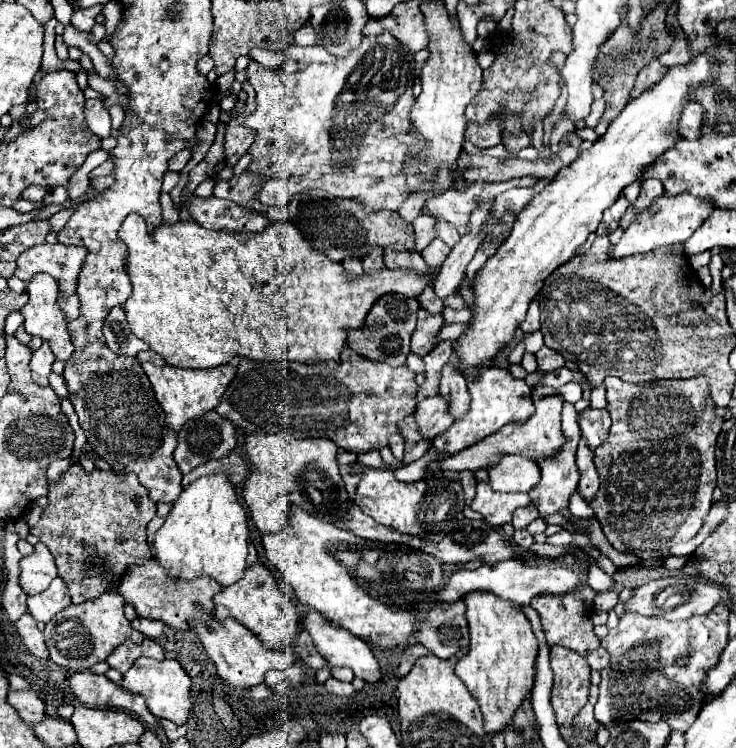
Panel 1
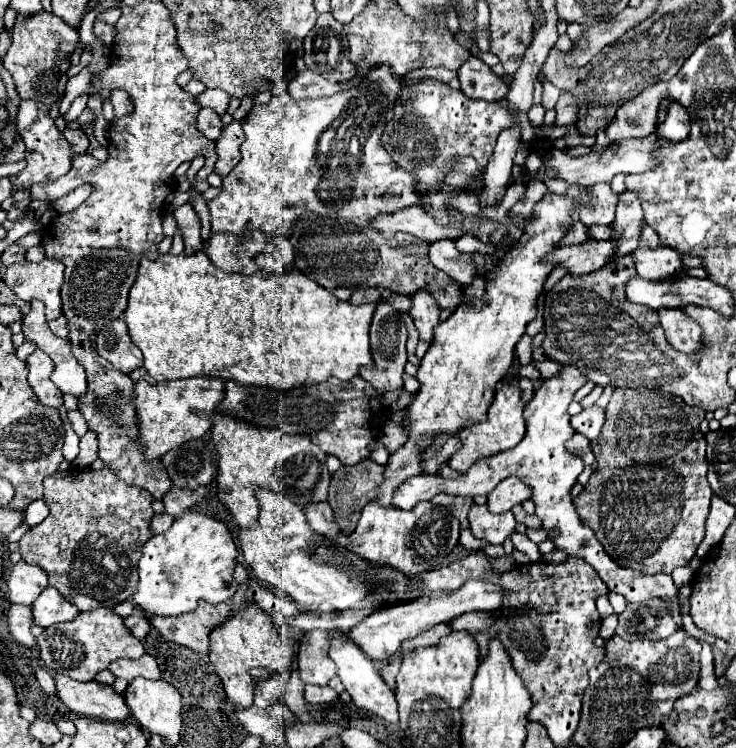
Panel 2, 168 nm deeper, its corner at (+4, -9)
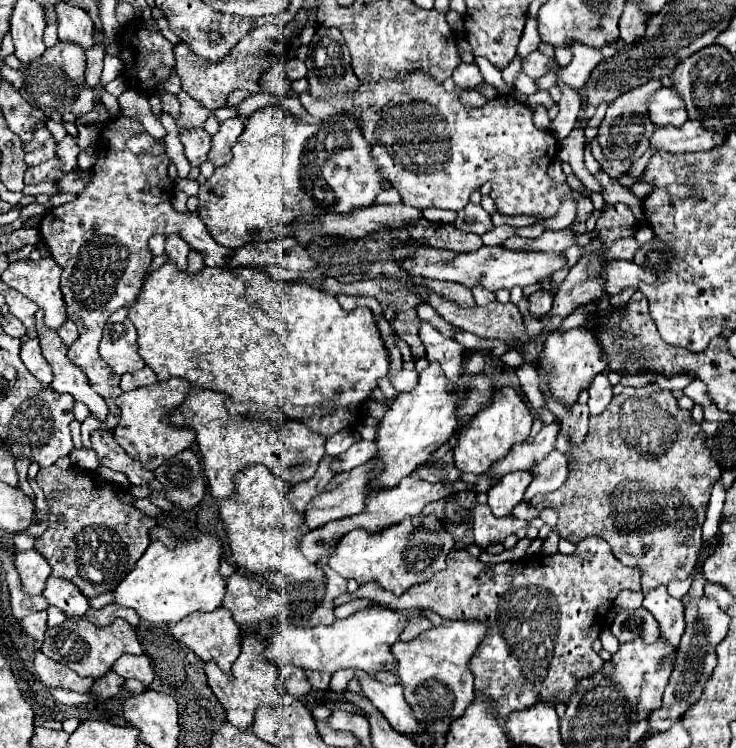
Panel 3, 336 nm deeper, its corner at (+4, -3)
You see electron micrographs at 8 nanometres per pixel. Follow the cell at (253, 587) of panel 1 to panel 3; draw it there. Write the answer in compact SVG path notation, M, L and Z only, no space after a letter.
M250 635L240 637L240 655L238 659L232 663L230 673L224 673L216 661L206 663L206 677L208 677L208 685L214 691L214 695L218 697L218 701L224 705L226 709L226 719L240 727L246 729L252 725L254 719L254 711L260 705L276 705L280 701L280 693L278 693L278 675L280 675L280 667L276 663L270 663L266 659L260 659L260 655L266 651L266 645Z

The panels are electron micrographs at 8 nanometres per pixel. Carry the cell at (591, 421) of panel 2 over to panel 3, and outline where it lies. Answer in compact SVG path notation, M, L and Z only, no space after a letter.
M600 373L594 377L592 385L588 387L590 399L588 399L588 407L590 407L590 415L600 415L612 399L612 385L608 383L606 373Z

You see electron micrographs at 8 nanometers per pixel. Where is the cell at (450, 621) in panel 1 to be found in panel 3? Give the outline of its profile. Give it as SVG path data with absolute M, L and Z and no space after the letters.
M412 619L412 623L408 623L408 627L402 631L400 639L402 641L410 641L410 639L416 639L422 631L428 631L432 629L432 623L428 619Z

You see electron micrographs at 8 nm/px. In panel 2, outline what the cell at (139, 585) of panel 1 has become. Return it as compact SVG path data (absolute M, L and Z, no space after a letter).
M206 601L198 603L198 609L178 617L150 617L150 623L160 631L160 635L172 643L184 645L200 655L208 653L208 635L212 629L222 625L230 617L232 609L228 603L218 607Z

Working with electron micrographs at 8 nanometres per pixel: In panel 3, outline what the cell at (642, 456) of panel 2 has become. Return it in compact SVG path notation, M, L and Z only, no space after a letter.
M644 385L644 387L624 387L624 391L620 395L616 395L612 399L612 403L606 407L604 413L596 415L596 417L590 417L590 431L584 439L582 445L572 445L572 465L570 465L570 475L566 479L566 483L550 493L550 495L538 495L536 499L532 499L532 505L536 505L538 509L542 509L542 503L540 499L548 499L548 503L552 503L552 507L556 505L558 507L558 525L556 525L556 531L560 537L564 539L570 539L572 543L578 543L580 539L588 537L588 535L598 535L602 537L604 541L610 543L612 547L612 553L614 557L628 565L628 567L638 567L640 573L642 573L642 593L658 587L658 585L666 585L670 579L684 579L690 575L690 571L694 569L694 563L696 563L696 557L698 557L698 551L702 547L702 523L704 523L704 517L706 517L706 507L708 507L708 499L710 499L710 489L714 485L714 481L720 477L720 467L716 465L716 461L710 457L710 451L706 449L704 445L704 433L700 429L698 423L692 421L692 415L690 411L686 409L680 409L678 407L678 401L676 397L666 391L666 389L654 389L656 385Z

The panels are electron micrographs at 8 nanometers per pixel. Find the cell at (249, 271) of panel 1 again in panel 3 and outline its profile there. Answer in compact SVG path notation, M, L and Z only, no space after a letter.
M172 261L164 263L158 271L152 271L146 275L144 285L134 301L134 305L130 305L128 309L128 319L134 323L136 331L138 331L138 353L140 357L146 361L146 365L158 375L158 381L170 379L170 377L184 377L188 381L192 381L194 385L202 387L202 389L212 389L212 391L222 391L230 397L230 405L232 405L232 415L242 415L242 413L250 413L254 417L260 419L286 419L282 407L284 405L320 405L328 399L334 397L334 393L338 389L342 389L342 395L338 399L334 399L334 403L340 405L360 405L362 401L366 401L372 393L372 389L376 387L378 379L388 375L390 371L390 361L388 361L388 353L386 347L380 339L380 333L376 329L374 323L374 315L368 307L358 307L354 311L344 311L336 297L330 295L328 291L320 291L316 287L304 285L304 283L284 283L284 281L276 281L272 279L266 271L262 269L252 269L252 267L240 267L240 269L224 269L224 267L204 267L198 273L188 273L188 271L180 271Z

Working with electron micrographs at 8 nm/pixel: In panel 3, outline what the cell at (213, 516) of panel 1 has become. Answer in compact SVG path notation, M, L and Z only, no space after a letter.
M196 533L190 539L176 539L174 549L166 547L160 541L150 541L148 549L138 559L132 573L128 573L128 577L122 579L120 587L116 587L114 603L136 609L140 619L150 623L178 623L182 617L194 611L214 611L216 607L220 607L226 595L226 579L218 571L220 559L222 559L222 541L216 533Z

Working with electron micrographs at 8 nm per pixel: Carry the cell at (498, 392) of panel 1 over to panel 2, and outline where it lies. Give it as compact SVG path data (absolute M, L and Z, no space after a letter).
M504 383L502 387L498 387L494 401L488 409L488 419L484 423L476 423L476 425L470 425L460 431L462 449L452 455L448 465L460 473L466 473L480 457L492 457L500 451L516 447L526 433L526 423L524 423L522 411L524 411L524 403L520 399L520 387L514 383Z

